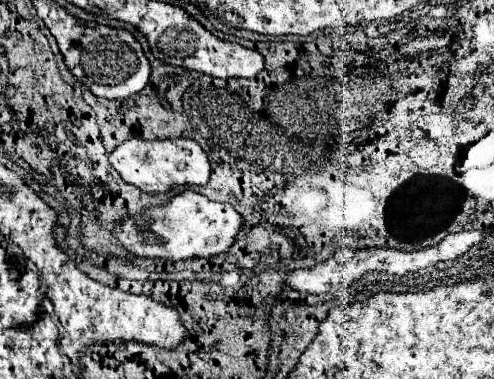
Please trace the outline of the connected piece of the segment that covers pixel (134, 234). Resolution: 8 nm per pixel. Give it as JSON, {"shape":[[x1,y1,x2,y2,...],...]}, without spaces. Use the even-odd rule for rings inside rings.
{"shape":[[191,189,171,195,165,205,149,205,139,215,127,215,111,233,115,243,133,257,151,261,179,261,191,257,211,257,225,253,241,229,241,215,227,203,217,203]]}

